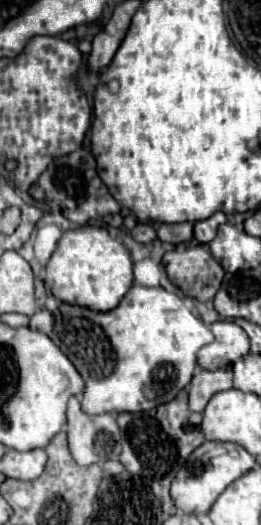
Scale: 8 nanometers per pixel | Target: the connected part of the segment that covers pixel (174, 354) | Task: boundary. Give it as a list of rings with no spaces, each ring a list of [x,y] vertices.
[[[132,285],[120,305],[106,313],[68,303],[62,303],[56,311],[42,309],[30,317],[30,329],[48,335],[60,347],[60,351],[74,363],[86,383],[82,409],[88,415],[122,411],[136,413],[172,401],[190,383],[198,349],[214,341],[212,331],[202,323],[202,319],[192,315],[192,311],[182,303],[180,297],[168,293],[162,287],[142,285]]]

